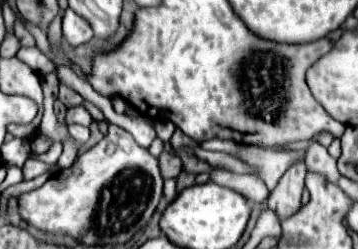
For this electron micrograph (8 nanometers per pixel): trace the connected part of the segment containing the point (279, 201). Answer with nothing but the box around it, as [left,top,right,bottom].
[267,162,305,222]

